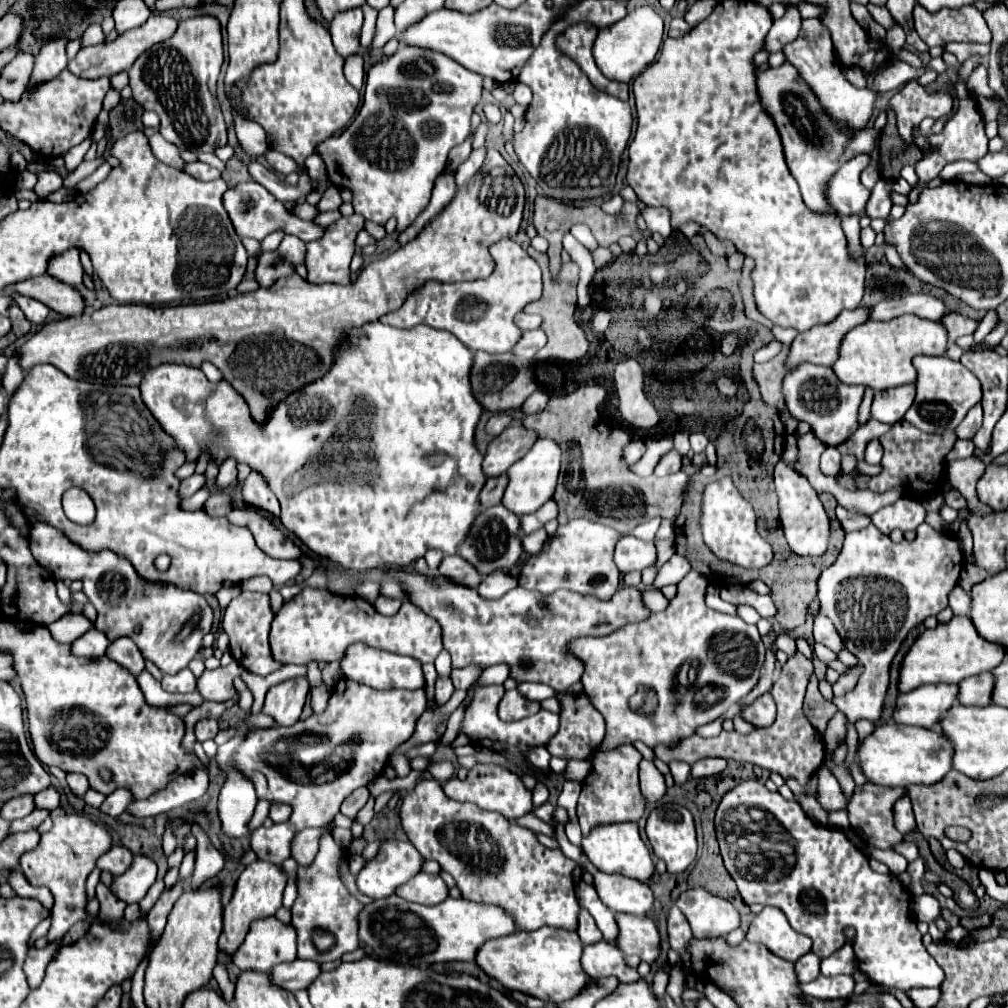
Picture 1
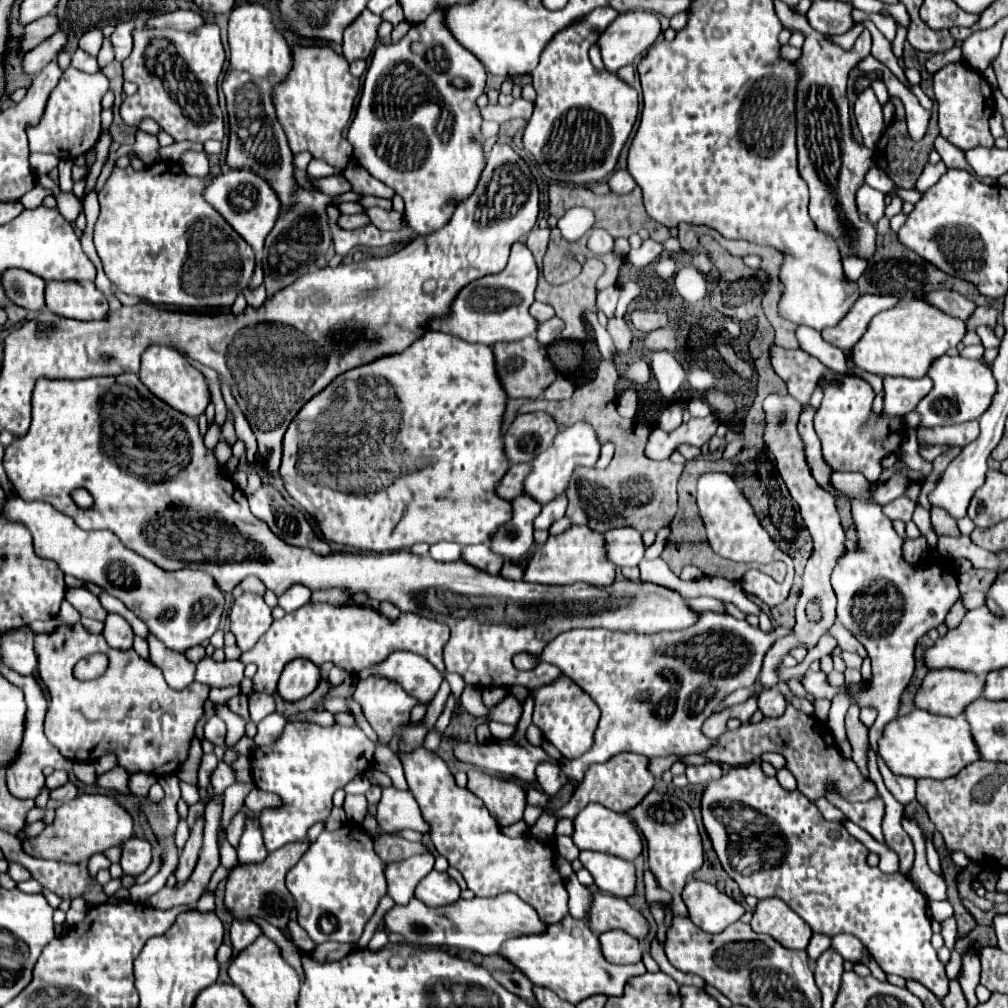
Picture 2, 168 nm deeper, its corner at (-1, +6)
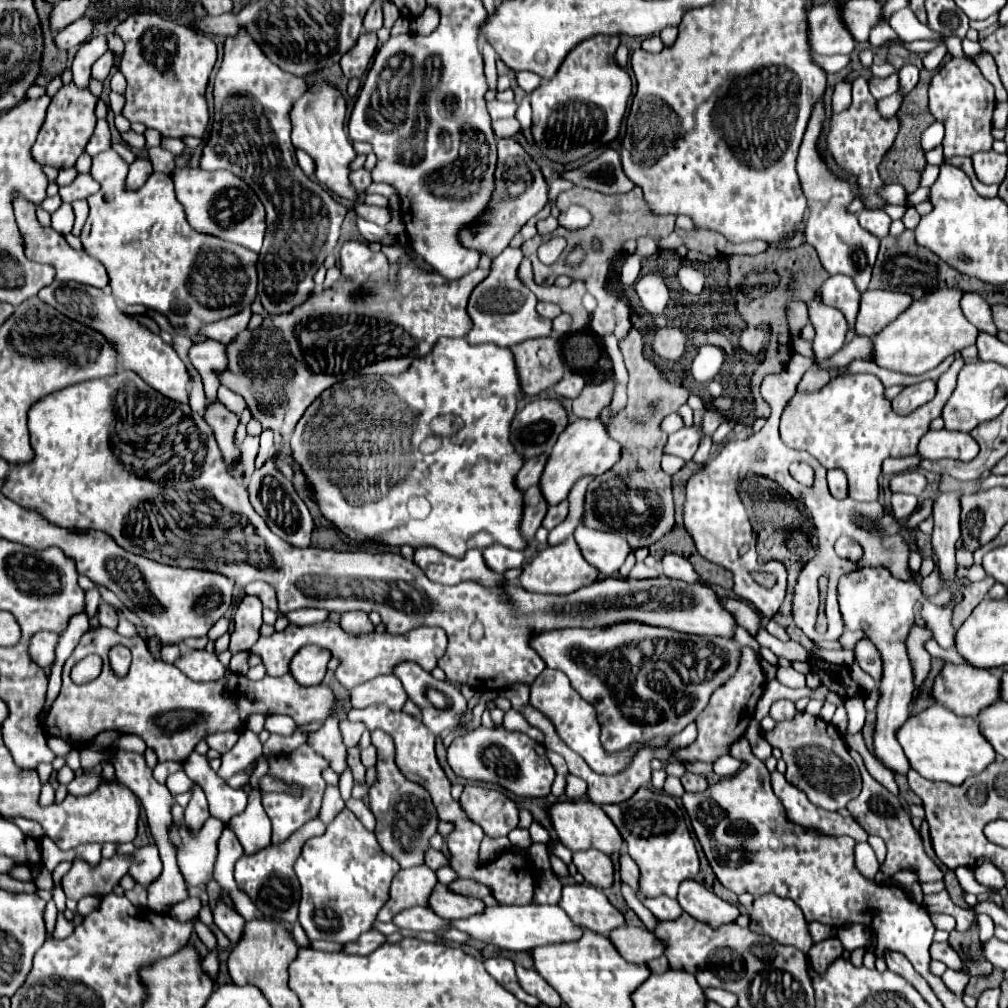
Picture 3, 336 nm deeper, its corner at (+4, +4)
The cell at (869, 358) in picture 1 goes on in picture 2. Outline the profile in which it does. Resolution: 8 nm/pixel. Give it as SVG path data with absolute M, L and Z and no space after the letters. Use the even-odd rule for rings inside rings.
M923 297L903 299L897 307L879 313L871 321L867 333L853 347L853 361L857 367L881 377L901 375L919 379L927 375L929 365L937 357L945 355L947 349L957 347L965 333L965 321L939 311L931 303L925 303Z

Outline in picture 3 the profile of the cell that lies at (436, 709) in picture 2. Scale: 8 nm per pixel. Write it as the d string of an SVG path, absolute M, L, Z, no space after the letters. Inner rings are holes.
M382 729L372 731L372 745L378 749L378 781L370 787L370 811L376 817L376 839L382 849L400 863L402 869L422 865L428 839L436 833L438 825L430 795L420 785L414 785L402 777L394 763L394 741L388 733Z

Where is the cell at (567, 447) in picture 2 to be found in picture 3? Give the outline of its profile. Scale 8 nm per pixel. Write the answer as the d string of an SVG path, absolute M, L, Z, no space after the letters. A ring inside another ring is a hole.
M576 419L572 421L558 437L556 445L550 451L544 473L540 477L540 491L548 505L558 505L566 499L574 481L582 475L600 475L608 471L620 457L620 445L610 439L604 431L604 425L596 419Z

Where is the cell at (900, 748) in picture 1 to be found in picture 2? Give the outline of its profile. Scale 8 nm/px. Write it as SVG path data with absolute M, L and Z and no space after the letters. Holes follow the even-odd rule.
M913 709L909 715L893 719L879 741L879 753L897 775L911 775L913 779L931 777L947 779L957 775L967 763L979 761L979 749L971 739L971 729L967 719L961 717L941 717L923 709Z

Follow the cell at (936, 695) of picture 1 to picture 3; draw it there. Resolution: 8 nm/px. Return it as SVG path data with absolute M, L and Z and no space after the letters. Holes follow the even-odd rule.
M944 661L944 667L932 685L932 699L942 703L956 715L976 717L978 711L998 701L998 687L1000 687L1000 677L994 671L974 669L970 665L954 665L950 661Z

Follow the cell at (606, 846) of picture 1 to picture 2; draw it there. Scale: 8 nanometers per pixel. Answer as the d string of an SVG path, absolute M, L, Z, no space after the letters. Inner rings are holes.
M591 803L583 811L579 811L579 815L573 819L573 827L575 827L573 843L579 849L603 851L603 853L609 853L609 855L615 855L615 857L621 857L621 859L627 859L627 861L633 861L643 849L641 835L637 831L635 823L627 815L613 813L611 809L599 805L599 803Z

